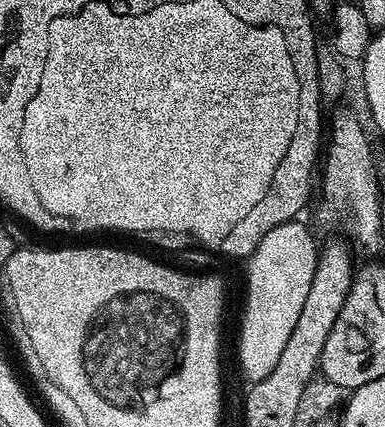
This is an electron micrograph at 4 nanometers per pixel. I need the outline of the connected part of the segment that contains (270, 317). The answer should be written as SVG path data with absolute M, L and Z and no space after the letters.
M290 221L271 229L271 233L267 233L248 256L245 313L241 319L237 359L249 381L267 377L267 373L275 369L275 361L279 361L279 356L283 354L287 337L291 337L291 329L295 329L295 321L311 289L318 250L318 244L313 244L312 233L301 221Z

